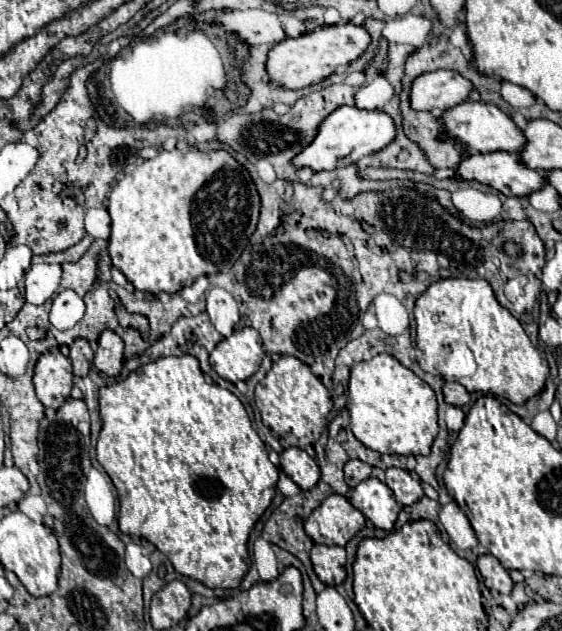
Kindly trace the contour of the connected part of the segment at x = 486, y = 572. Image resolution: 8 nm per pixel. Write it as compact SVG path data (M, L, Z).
M481 555L477 561L477 567L487 589L497 593L513 591L513 581L509 577L509 571L499 563L499 559L495 559L493 555Z

